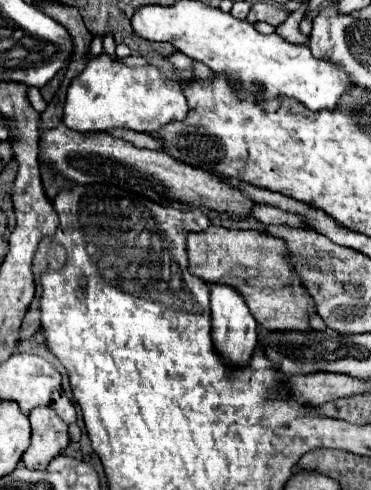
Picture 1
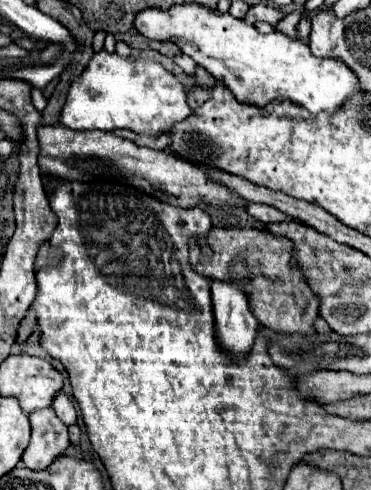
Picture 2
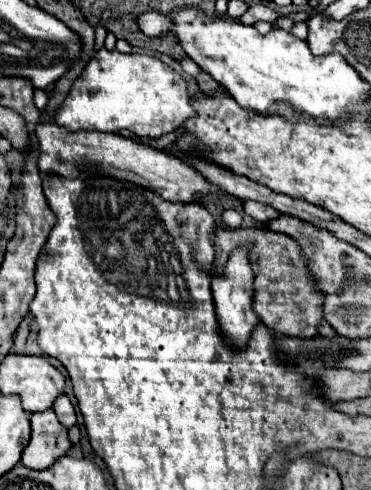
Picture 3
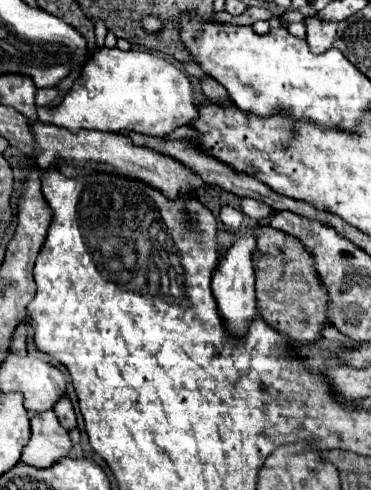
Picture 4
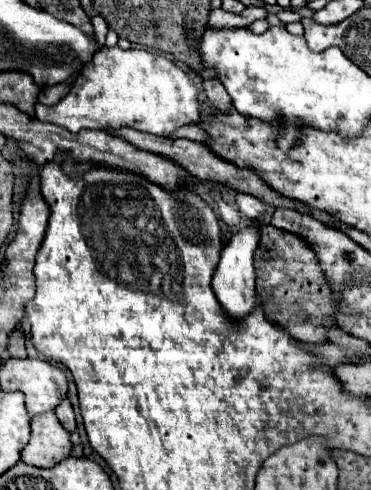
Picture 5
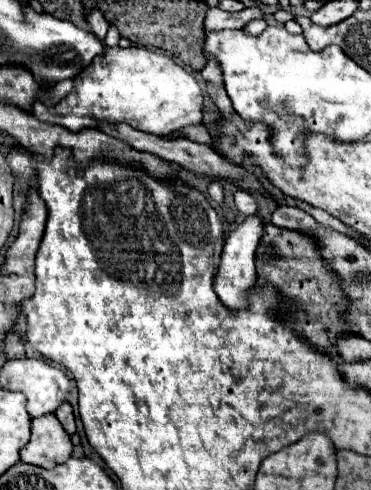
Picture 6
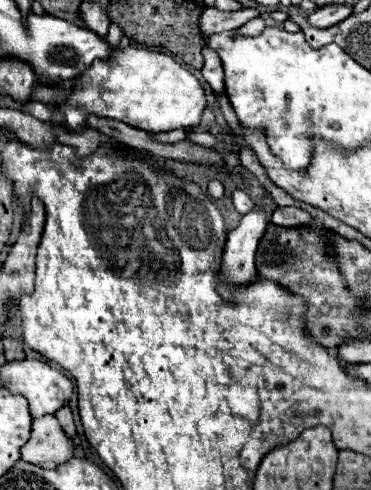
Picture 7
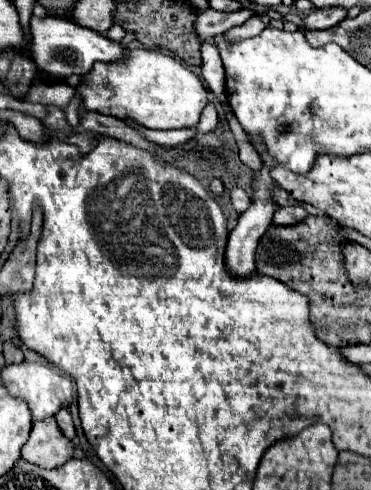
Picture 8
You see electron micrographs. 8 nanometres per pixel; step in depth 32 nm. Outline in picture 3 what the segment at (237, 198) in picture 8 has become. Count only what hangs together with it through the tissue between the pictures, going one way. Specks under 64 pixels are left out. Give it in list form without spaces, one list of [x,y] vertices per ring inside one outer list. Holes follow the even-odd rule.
[[[252,200],[244,202],[244,210],[246,210],[248,216],[256,218],[258,222],[270,222],[270,220],[276,220],[276,218],[282,216],[282,214],[280,214],[278,210],[274,210],[272,206],[260,204],[260,202],[252,202]]]

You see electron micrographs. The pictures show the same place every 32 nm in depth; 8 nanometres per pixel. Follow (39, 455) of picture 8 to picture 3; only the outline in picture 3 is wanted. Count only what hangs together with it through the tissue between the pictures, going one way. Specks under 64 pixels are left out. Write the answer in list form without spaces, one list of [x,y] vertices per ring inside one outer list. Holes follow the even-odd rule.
[[[54,410],[34,412],[30,416],[32,438],[22,452],[22,464],[32,470],[44,470],[52,466],[58,458],[66,456],[72,446],[68,440],[68,430],[60,424]]]

